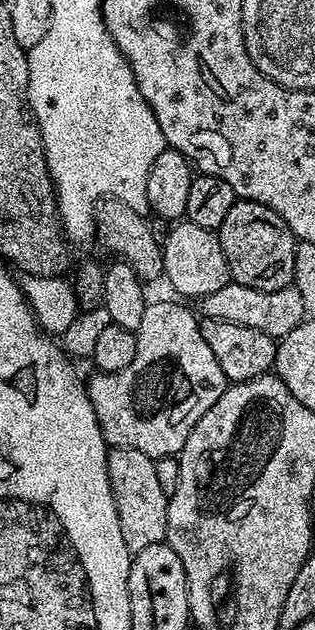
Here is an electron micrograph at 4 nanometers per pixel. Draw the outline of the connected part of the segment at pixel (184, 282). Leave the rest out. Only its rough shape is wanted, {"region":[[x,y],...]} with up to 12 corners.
{"region":[[179,222],[163,246],[176,297],[232,283],[218,235]]}

